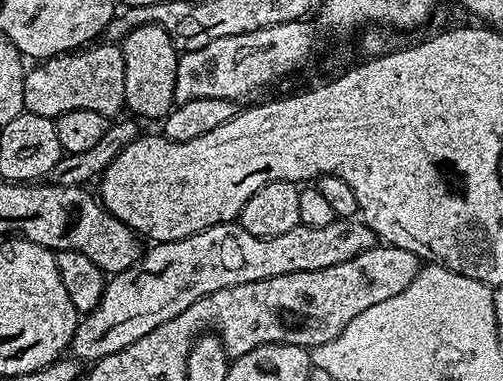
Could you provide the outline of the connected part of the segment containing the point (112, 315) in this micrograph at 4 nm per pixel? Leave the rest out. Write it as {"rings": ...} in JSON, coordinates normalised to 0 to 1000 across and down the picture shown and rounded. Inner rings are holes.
{"rings":[[[700,570],[696,575],[666,572],[654,591],[638,591],[636,596],[604,596],[600,591],[575,601],[575,612],[559,612],[551,622],[511,622],[503,612],[495,612],[485,596],[477,596],[473,583],[465,585],[433,585],[416,601],[408,601],[400,612],[384,612],[366,627],[352,633],[336,633],[334,638],[306,640],[298,654],[286,656],[278,667],[276,680],[256,706],[249,706],[241,717],[221,722],[213,735],[213,753],[205,764],[201,790],[193,801],[193,811],[171,819],[169,835],[159,845],[157,861],[149,866],[149,882],[141,887],[137,913],[139,929],[151,945],[181,942],[179,948],[195,948],[217,937],[225,927],[233,927],[241,916],[249,916],[256,906],[264,906],[264,895],[280,895],[280,885],[288,885],[288,874],[304,874],[304,864],[312,864],[312,853],[328,853],[328,843],[344,843],[344,832],[352,832],[352,822],[360,822],[366,811],[376,811],[376,801],[384,801],[392,790],[400,790],[410,774],[421,774],[431,759],[455,759],[463,748],[487,748],[503,738],[519,738],[535,727],[559,727],[575,717],[606,717],[622,706],[654,706],[654,696],[678,696],[678,685],[694,685],[702,675],[710,675],[710,664],[726,664],[742,646],[748,646],[750,630],[742,601],[734,601],[734,591],[722,583],[720,572]]]}

